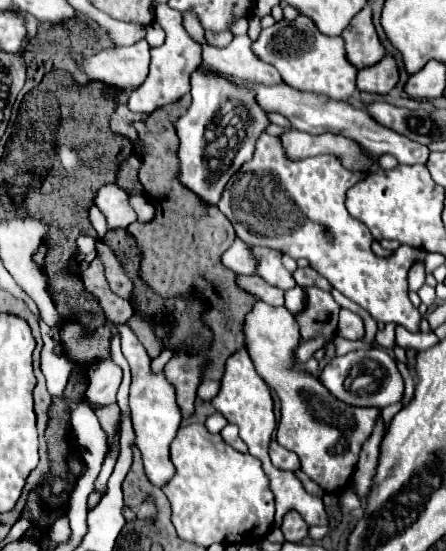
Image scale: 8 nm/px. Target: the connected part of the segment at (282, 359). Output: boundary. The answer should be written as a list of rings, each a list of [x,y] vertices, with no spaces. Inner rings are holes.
[[[256,302],[252,312],[246,314],[244,334],[248,354],[254,360],[258,374],[270,388],[278,392],[282,402],[282,416],[276,428],[278,444],[296,452],[302,462],[302,472],[306,472],[326,492],[344,490],[344,486],[352,480],[358,454],[364,442],[370,438],[380,410],[350,408],[340,400],[334,400],[334,396],[330,396],[330,392],[318,384],[316,376],[298,370],[292,354],[300,342],[298,324],[294,324],[294,316],[284,306],[274,308],[266,302]]]

